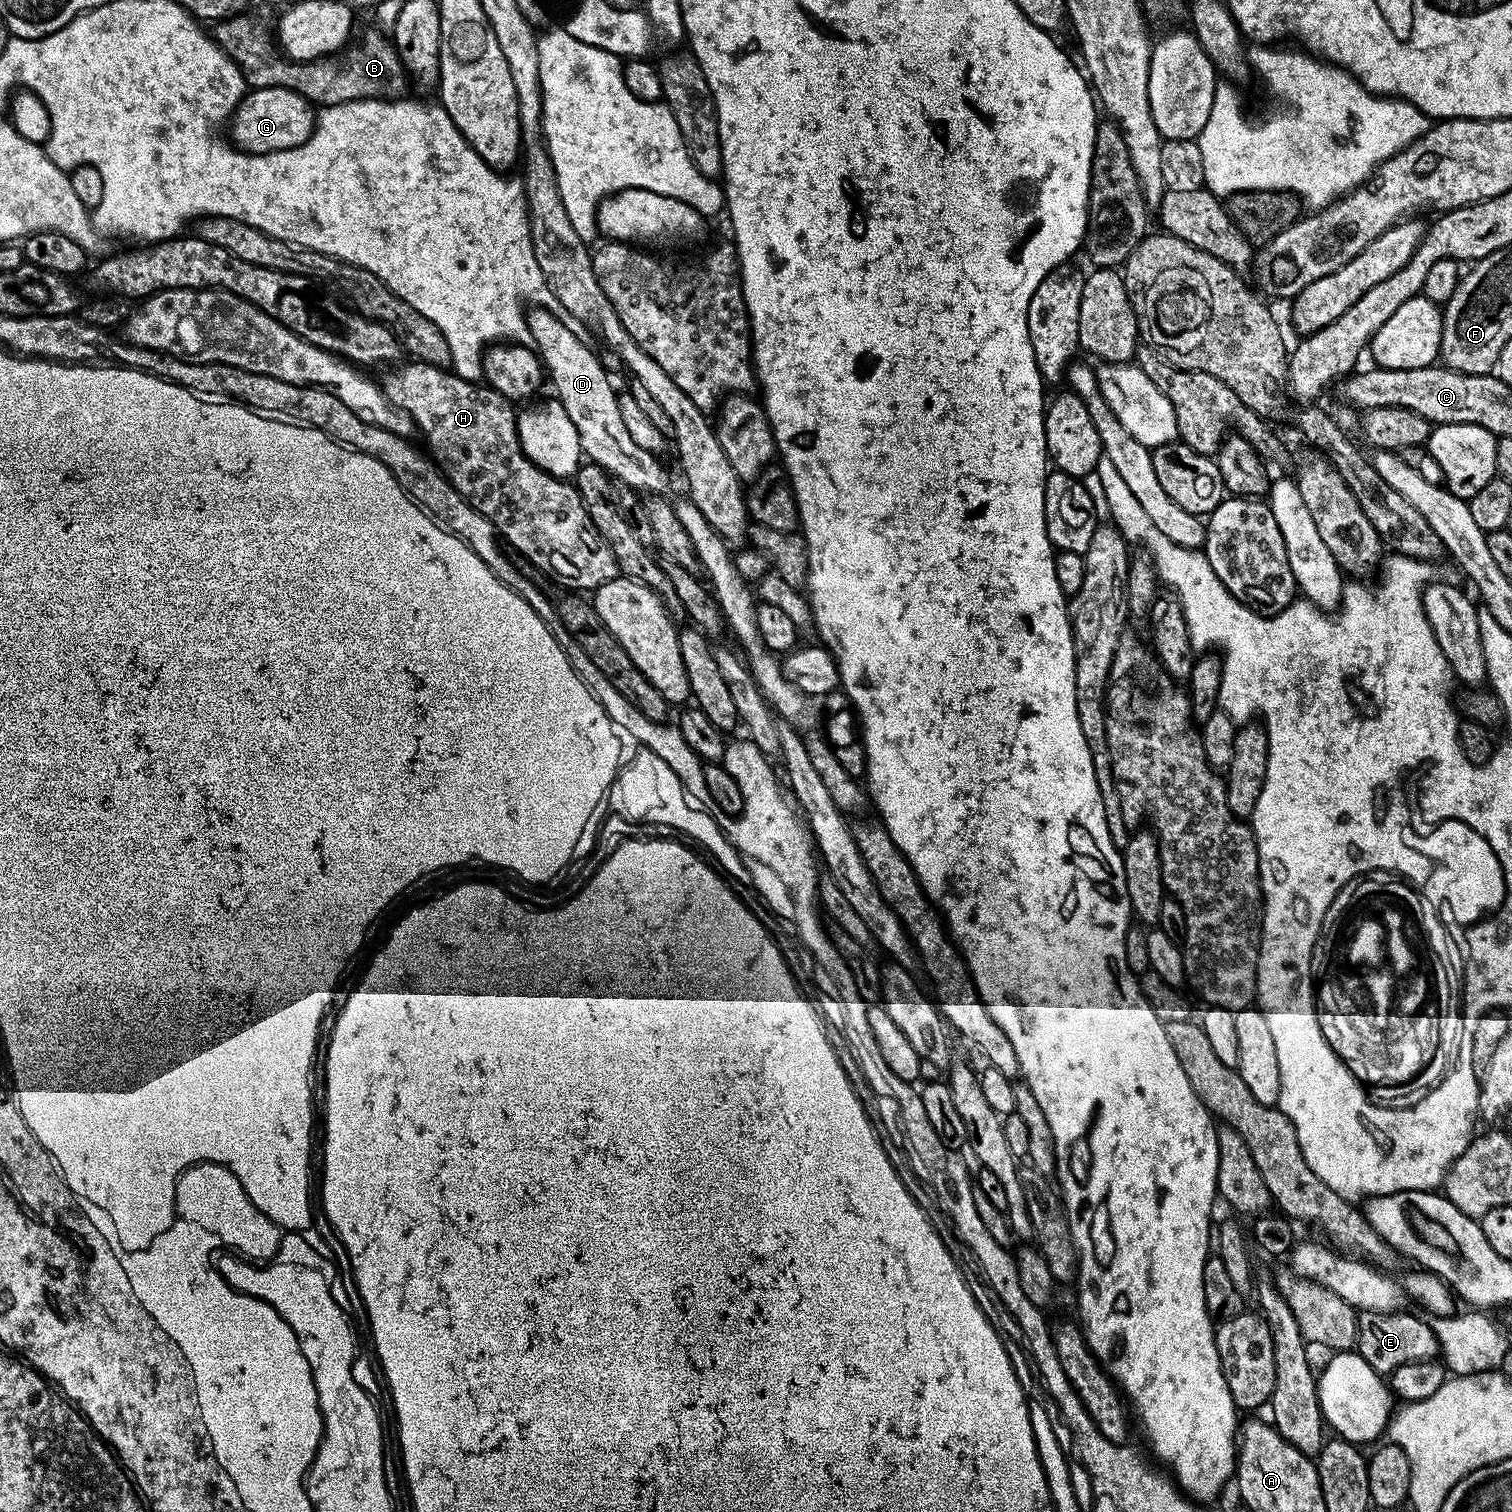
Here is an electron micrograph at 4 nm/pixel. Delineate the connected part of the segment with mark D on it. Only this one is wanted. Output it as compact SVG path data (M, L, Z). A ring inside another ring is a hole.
M543 306L529 307L526 312L528 334L546 369L550 384L552 380L552 388L556 391L555 399L564 407L566 414L570 414L570 422L574 422L574 430L578 430L581 453L591 463L606 469L620 484L628 484L640 494L667 493L668 476L664 473L663 466L659 464L660 460L638 446L626 430L625 423L622 422L621 411L618 410L618 392L617 389L612 389L612 380L608 377L603 362L555 316L556 314L555 311Z

